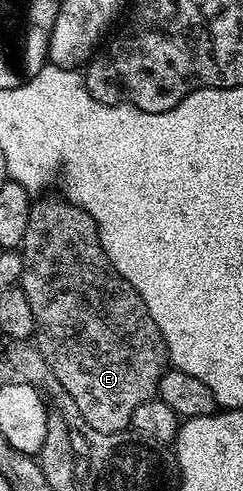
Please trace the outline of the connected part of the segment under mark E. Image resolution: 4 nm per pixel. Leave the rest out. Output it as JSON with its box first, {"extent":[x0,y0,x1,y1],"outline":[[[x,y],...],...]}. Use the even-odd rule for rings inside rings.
{"extent":[19,195,170,433],"outline":[[[49,195],[38,196],[41,198],[38,201],[36,198],[30,204],[27,231],[23,235],[19,246],[22,259],[22,275],[19,287],[23,291],[23,295],[27,295],[27,303],[31,303],[31,315],[35,315],[33,331],[36,347],[42,353],[43,359],[47,361],[47,366],[51,367],[55,377],[62,383],[67,394],[71,395],[72,399],[75,399],[76,406],[79,407],[79,413],[91,427],[96,431],[109,433],[126,432],[130,428],[133,416],[135,415],[135,407],[139,407],[139,403],[147,403],[158,396],[157,388],[161,382],[161,377],[165,374],[165,370],[170,364],[169,349],[165,345],[165,340],[155,323],[155,319],[151,319],[151,315],[139,295],[139,291],[135,291],[133,284],[127,279],[123,279],[107,259],[97,234],[97,224],[91,219],[91,215],[87,215],[87,211],[83,211],[78,205],[71,204],[64,196],[45,196]]]}

